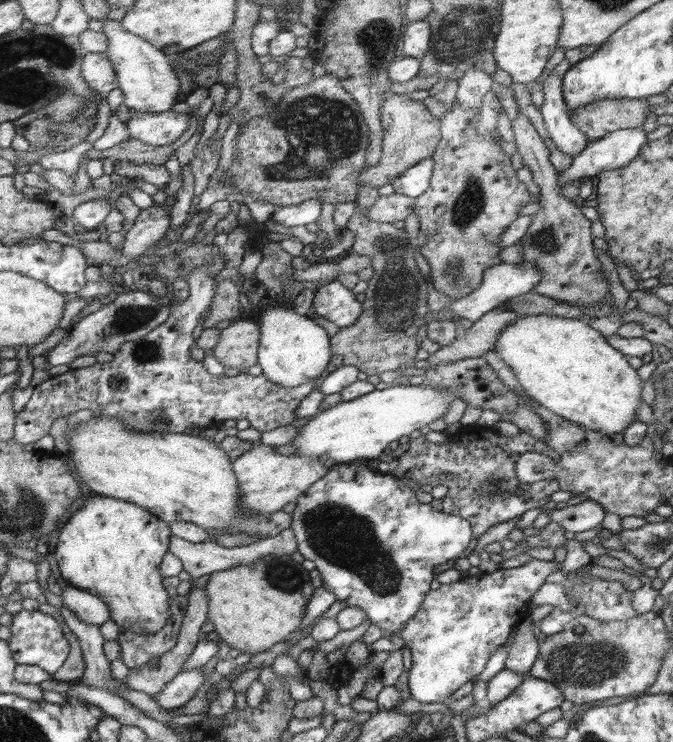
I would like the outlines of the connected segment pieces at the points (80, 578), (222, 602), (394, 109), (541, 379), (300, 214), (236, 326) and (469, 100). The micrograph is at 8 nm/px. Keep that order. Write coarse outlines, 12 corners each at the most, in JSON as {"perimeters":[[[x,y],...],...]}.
{"perimeters":[[[92,496],[60,528],[70,586],[154,633],[172,616],[171,528]],[[291,556],[213,573],[208,619],[253,655],[302,628],[315,593]],[[390,94],[382,105],[383,156],[359,186],[393,184],[432,158],[440,120]],[[520,315],[493,348],[548,410],[622,433],[642,382],[576,318]],[[312,198],[276,207],[268,222],[306,226],[323,219],[324,202]],[[248,320],[220,330],[212,356],[226,368],[258,362],[262,331]],[[468,70],[458,82],[456,102],[479,108],[493,79]]]}

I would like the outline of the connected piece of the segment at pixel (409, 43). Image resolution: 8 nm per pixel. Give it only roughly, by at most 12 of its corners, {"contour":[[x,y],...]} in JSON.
{"contour":[[427,19],[409,21],[400,54],[418,61],[432,50],[433,28]]}

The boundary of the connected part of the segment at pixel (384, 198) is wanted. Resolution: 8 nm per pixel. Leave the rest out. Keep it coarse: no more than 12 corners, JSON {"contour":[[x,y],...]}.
{"contour":[[394,192],[366,207],[374,222],[392,225],[414,212],[416,199]]}

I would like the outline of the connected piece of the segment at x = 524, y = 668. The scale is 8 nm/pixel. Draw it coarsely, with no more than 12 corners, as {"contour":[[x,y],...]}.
{"contour":[[532,618],[520,622],[505,668],[528,675],[538,660],[541,638]]}

